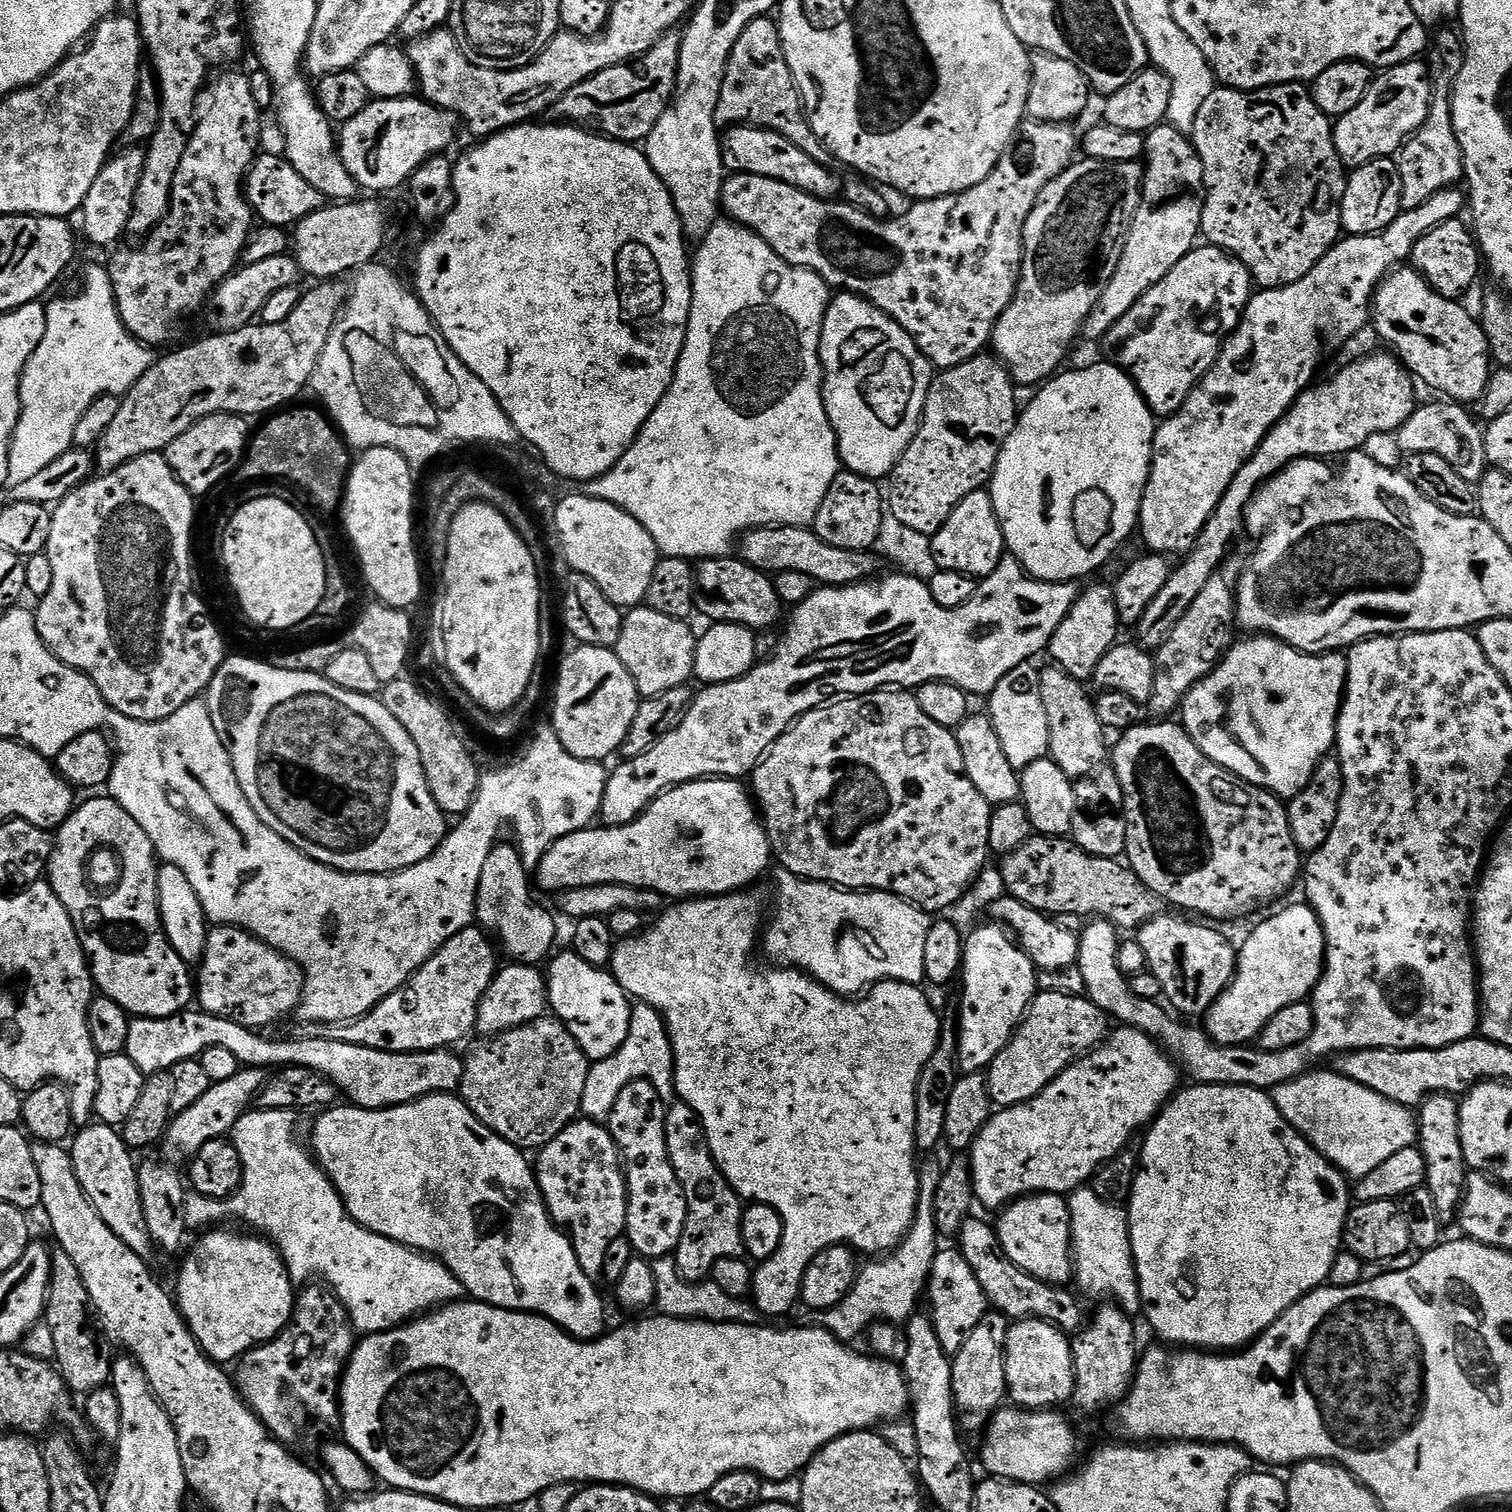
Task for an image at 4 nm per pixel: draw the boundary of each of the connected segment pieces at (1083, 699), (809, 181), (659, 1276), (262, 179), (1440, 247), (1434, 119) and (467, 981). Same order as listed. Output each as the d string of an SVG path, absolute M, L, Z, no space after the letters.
M1055 666L1040 673L1042 706L1046 706L1046 722L1050 722L1050 759L1073 778L1093 775L1105 767L1110 756L1110 744L1104 741L1106 729L1098 722L1093 697L1083 683Z
M749 124L729 127L723 133L720 153L729 173L741 172L754 174L758 178L774 178L820 200L833 200L841 195L842 181L831 172L833 169L829 165L814 162L806 150L798 150L790 138L782 138L782 134L769 128L751 128Z
M656 1258L652 1260L654 1282L658 1282L655 1311L662 1316L673 1316L679 1320L706 1320L709 1324L751 1324L759 1325L762 1313L748 1298L730 1298L711 1279L701 1280L699 1284L690 1282L678 1270L675 1259Z
M257 155L246 177L246 195L253 213L259 219L261 216L265 225L283 229L299 224L326 204L326 197L313 184L306 182L306 178L302 178L302 174L298 174L298 170L294 170L292 163L283 155Z
M1463 219L1447 220L1430 230L1414 246L1410 257L1411 267L1423 276L1426 283L1447 300L1459 301L1463 292L1472 288L1472 283L1482 272L1482 257L1476 243L1475 235L1469 225L1463 224Z
M1440 32L1437 36L1435 33L1434 43L1427 56L1428 74L1432 81L1432 101L1428 117L1424 125L1404 141L1404 147L1395 157L1398 174L1402 178L1400 207L1406 212L1418 210L1418 206L1434 198L1434 194L1457 187L1464 180L1464 155L1452 121L1452 86L1456 83L1458 74L1462 74L1464 65L1464 42L1461 33Z
M469 926L463 928L458 934L454 934L454 938L450 938L421 966L414 975L412 975L402 987L394 990L394 994L390 994L386 998L382 998L382 1002L378 1002L378 1006L374 1006L374 1010L370 1010L364 1016L359 1016L356 1020L349 1020L346 1024L319 1024L318 1022L310 1022L309 1024L301 1023L300 1029L294 1032L295 1039L305 1040L306 1038L326 1038L327 1040L341 1040L342 1042L350 1042L354 1046L362 1046L370 1050L386 1050L387 1052L429 1052L435 1048L451 1049L452 1044L456 1044L459 1040L464 1040L468 1035L476 1032L476 1019L478 1018L478 1006L482 1002L482 998L486 994L486 990L490 986L490 982L496 977L498 971L498 963L496 964L497 945L493 943L487 932L479 926Z

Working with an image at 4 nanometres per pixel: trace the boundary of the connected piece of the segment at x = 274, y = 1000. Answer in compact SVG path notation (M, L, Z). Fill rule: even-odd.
M216 926L206 938L204 957L200 959L198 971L194 976L194 996L199 1007L205 1012L226 1018L230 1022L238 1022L247 1028L268 1030L271 1024L279 1022L283 1016L297 1011L304 993L304 970L288 956L284 956L277 948L272 948L264 940L235 926Z

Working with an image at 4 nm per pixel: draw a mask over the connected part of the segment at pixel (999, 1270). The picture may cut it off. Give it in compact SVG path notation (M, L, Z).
M975 1218L965 1220L960 1228L958 1247L966 1262L970 1262L970 1270L974 1270L974 1278L978 1278L978 1286L982 1286L989 1305L1009 1321L1038 1319L1054 1325L1065 1334L1081 1331L1086 1316L1080 1313L1080 1304L1068 1293L1069 1289L1042 1282L1014 1266L1014 1262L1010 1262L1010 1254L1002 1250L1002 1242L991 1223Z

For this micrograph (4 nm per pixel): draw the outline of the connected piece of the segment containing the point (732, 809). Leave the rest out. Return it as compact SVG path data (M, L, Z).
M705 778L703 780L691 780L689 784L678 784L662 793L655 802L649 806L635 820L629 824L623 824L617 828L607 826L589 826L581 832L566 834L566 838L560 838L558 842L550 846L550 850L544 852L544 857L534 869L534 880L537 885L541 884L548 892L559 894L572 892L575 888L599 888L602 884L623 884L626 888L647 888L649 892L658 892L661 897L676 896L672 898L699 898L702 896L726 896L730 892L739 892L747 889L768 868L768 863L773 863L772 847L768 841L768 835L764 829L761 817L758 815L757 805L750 795L749 789L744 788L736 778Z

